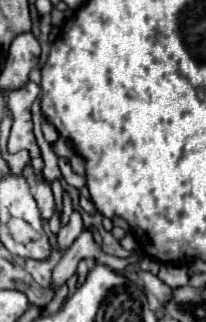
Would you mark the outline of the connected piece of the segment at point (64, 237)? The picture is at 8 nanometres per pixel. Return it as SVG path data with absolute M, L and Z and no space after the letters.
M73 212L69 224L65 228L61 228L59 234L57 234L57 248L59 250L67 250L77 240L77 236L81 234L81 230L83 230L81 214L79 212Z

